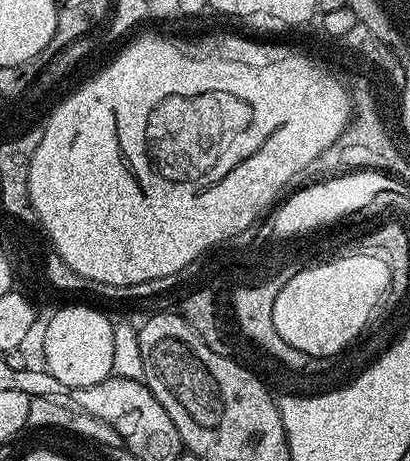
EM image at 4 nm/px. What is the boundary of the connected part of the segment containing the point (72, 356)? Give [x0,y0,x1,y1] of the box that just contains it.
[45,307,115,389]

